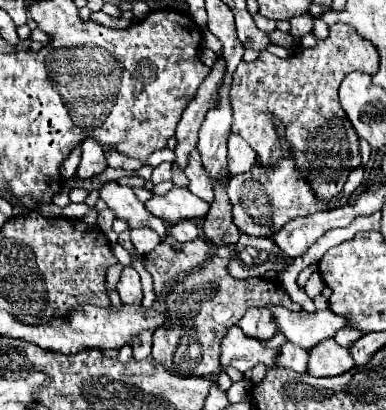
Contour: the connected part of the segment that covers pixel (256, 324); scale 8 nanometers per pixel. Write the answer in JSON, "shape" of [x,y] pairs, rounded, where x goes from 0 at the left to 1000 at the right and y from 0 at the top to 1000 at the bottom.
{"shape":[[[645,754],[635,773],[614,788],[640,822],[666,822],[666,832],[692,832],[712,817],[712,793],[697,754]]]}

